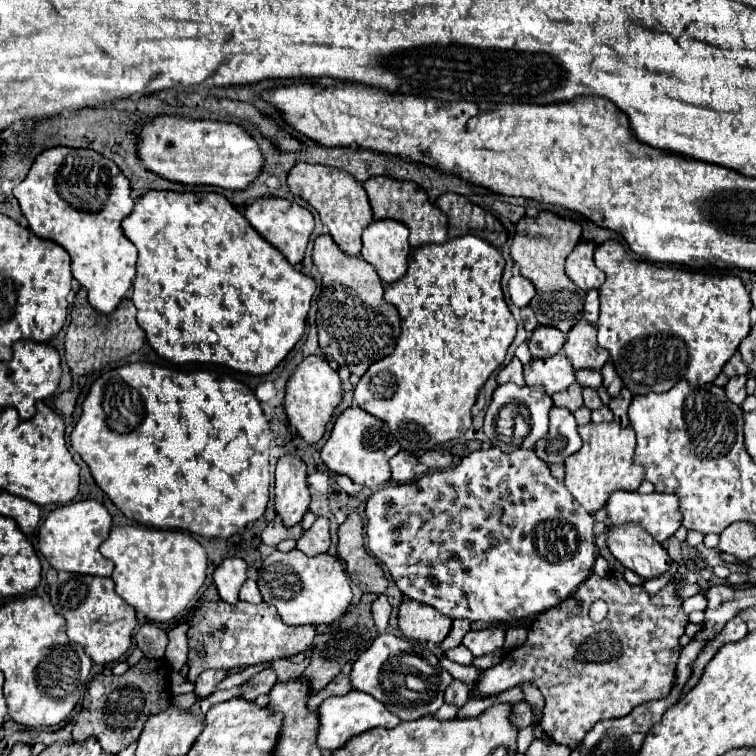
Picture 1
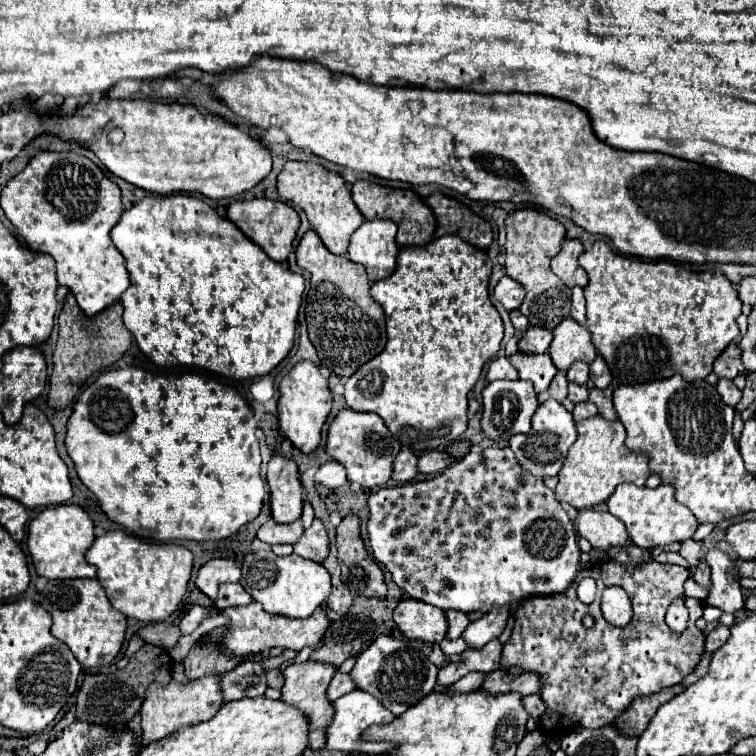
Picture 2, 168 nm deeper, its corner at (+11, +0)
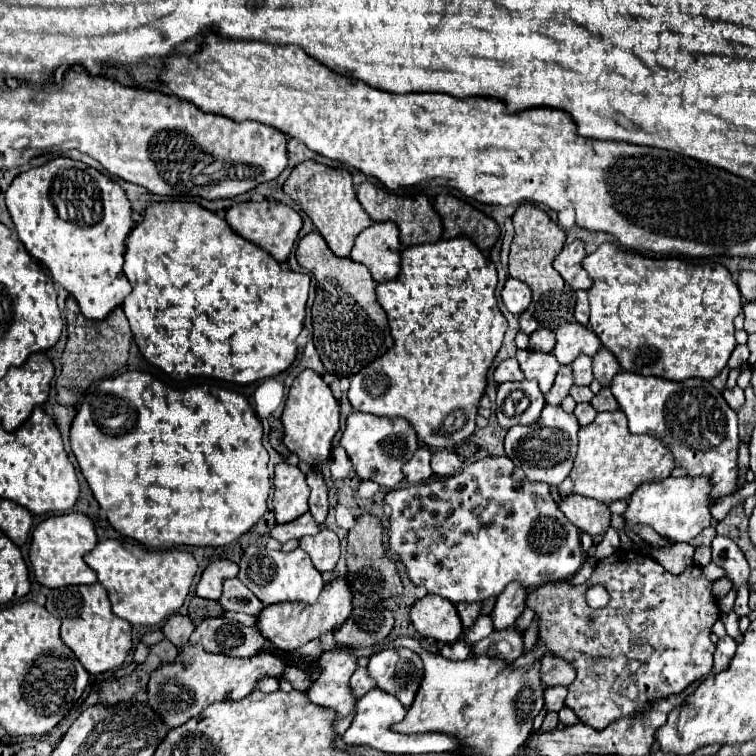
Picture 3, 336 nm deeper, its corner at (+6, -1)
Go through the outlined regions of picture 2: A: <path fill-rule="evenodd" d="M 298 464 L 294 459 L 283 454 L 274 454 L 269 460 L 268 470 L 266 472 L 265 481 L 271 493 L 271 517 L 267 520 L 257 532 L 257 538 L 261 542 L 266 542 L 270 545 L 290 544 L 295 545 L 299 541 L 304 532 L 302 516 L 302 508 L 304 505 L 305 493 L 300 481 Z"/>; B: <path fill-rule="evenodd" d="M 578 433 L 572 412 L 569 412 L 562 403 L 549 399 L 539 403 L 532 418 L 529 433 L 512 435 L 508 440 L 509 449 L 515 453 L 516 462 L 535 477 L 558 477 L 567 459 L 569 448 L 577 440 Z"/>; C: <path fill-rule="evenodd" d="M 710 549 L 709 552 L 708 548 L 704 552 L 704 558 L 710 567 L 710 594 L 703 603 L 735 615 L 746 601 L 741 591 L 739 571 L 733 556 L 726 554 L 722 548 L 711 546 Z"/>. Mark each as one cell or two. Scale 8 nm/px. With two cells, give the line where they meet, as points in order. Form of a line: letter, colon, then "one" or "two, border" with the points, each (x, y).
A: two, border (271, 519), (279, 523), (289, 523), (299, 519)
B: one
C: one

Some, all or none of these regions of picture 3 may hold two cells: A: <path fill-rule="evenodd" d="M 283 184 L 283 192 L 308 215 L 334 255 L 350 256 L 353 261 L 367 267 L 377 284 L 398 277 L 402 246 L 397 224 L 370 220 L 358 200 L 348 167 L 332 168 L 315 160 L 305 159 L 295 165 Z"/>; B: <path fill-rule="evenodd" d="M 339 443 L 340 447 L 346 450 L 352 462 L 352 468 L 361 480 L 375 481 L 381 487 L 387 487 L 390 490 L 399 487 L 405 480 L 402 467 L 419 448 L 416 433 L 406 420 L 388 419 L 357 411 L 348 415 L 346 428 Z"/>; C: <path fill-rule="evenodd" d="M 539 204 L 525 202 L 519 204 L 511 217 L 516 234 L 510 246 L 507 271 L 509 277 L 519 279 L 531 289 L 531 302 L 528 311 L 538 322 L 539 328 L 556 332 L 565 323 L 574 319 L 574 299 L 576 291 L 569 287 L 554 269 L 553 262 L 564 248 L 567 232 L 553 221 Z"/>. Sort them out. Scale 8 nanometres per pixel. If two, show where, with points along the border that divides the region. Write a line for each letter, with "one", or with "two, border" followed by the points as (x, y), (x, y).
A: two, border (372, 221), (355, 237), (349, 255)
B: one
C: one

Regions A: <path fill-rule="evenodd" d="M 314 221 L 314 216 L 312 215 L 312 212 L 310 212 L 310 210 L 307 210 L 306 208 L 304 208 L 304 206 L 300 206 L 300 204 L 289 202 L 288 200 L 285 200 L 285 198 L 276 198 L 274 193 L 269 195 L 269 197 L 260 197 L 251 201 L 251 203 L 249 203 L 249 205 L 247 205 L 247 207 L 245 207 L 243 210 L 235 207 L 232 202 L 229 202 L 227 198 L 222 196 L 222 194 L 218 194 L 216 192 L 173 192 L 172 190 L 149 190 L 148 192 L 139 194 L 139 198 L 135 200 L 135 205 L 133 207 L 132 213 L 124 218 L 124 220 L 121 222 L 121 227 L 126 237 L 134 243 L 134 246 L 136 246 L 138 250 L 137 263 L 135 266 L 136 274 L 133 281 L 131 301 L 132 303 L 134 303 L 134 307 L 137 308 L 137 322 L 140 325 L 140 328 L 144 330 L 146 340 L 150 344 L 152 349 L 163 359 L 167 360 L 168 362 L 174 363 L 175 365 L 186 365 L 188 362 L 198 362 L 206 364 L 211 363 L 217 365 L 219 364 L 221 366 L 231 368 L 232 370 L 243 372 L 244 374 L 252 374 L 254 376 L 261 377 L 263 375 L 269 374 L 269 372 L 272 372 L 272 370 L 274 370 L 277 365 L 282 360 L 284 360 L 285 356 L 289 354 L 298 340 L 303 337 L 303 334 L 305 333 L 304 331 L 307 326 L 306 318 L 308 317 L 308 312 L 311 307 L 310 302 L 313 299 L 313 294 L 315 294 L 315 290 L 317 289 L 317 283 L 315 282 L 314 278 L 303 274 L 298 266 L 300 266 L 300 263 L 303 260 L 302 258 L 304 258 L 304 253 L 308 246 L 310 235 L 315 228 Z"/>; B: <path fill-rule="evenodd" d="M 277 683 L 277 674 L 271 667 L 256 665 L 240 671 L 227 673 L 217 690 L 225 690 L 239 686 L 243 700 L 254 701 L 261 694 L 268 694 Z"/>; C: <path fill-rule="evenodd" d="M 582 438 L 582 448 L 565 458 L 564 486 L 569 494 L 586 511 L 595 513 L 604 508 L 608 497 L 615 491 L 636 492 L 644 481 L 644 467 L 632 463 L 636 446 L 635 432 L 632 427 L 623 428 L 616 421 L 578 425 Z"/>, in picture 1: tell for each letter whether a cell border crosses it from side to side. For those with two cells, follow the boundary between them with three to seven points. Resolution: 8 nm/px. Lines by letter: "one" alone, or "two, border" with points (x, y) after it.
A: two, border (242, 210), (242, 214), (259, 235), (269, 241), (290, 264), (297, 266)
B: two, border (265, 666), (252, 675), (239, 686)
C: one

